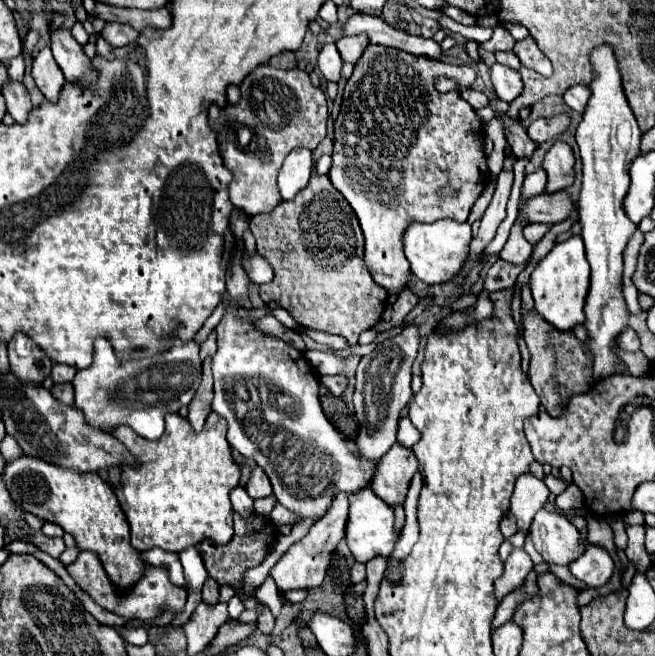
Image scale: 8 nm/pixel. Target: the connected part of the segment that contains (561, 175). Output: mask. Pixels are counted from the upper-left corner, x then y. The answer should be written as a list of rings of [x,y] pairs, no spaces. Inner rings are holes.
[[[557,140],[551,150],[545,154],[543,160],[543,170],[547,172],[547,194],[555,194],[567,186],[573,184],[575,180],[575,156],[569,144]]]

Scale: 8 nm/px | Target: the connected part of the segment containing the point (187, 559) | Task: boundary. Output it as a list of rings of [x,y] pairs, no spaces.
[[[191,546],[191,548],[179,552],[179,558],[181,558],[183,570],[185,570],[185,578],[189,582],[189,596],[187,596],[187,604],[185,604],[183,612],[171,621],[171,627],[184,625],[189,621],[193,610],[201,602],[201,588],[207,580],[207,570],[203,566],[203,558],[201,558],[199,548]]]

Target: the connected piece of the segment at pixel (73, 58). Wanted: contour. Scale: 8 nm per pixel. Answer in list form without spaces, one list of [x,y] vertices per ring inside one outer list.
[[[49,24],[49,34],[51,34],[51,50],[53,56],[63,70],[65,78],[69,82],[77,80],[83,84],[95,82],[95,72],[89,64],[89,58],[83,52],[83,46],[71,36],[71,30],[67,28],[53,28]]]

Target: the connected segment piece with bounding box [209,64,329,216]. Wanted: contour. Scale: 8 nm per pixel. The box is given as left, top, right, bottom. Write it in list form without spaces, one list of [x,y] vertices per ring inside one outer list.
[[[269,64],[257,66],[241,84],[241,102],[237,106],[225,106],[225,110],[219,112],[221,118],[209,120],[211,128],[217,132],[219,150],[223,156],[225,166],[233,174],[233,182],[229,184],[229,198],[233,206],[247,216],[271,212],[279,202],[281,194],[277,188],[277,174],[285,160],[285,156],[295,148],[309,148],[313,150],[325,136],[327,136],[327,96],[321,92],[321,88],[315,88],[309,80],[309,74],[295,68],[295,70],[277,70]]]

